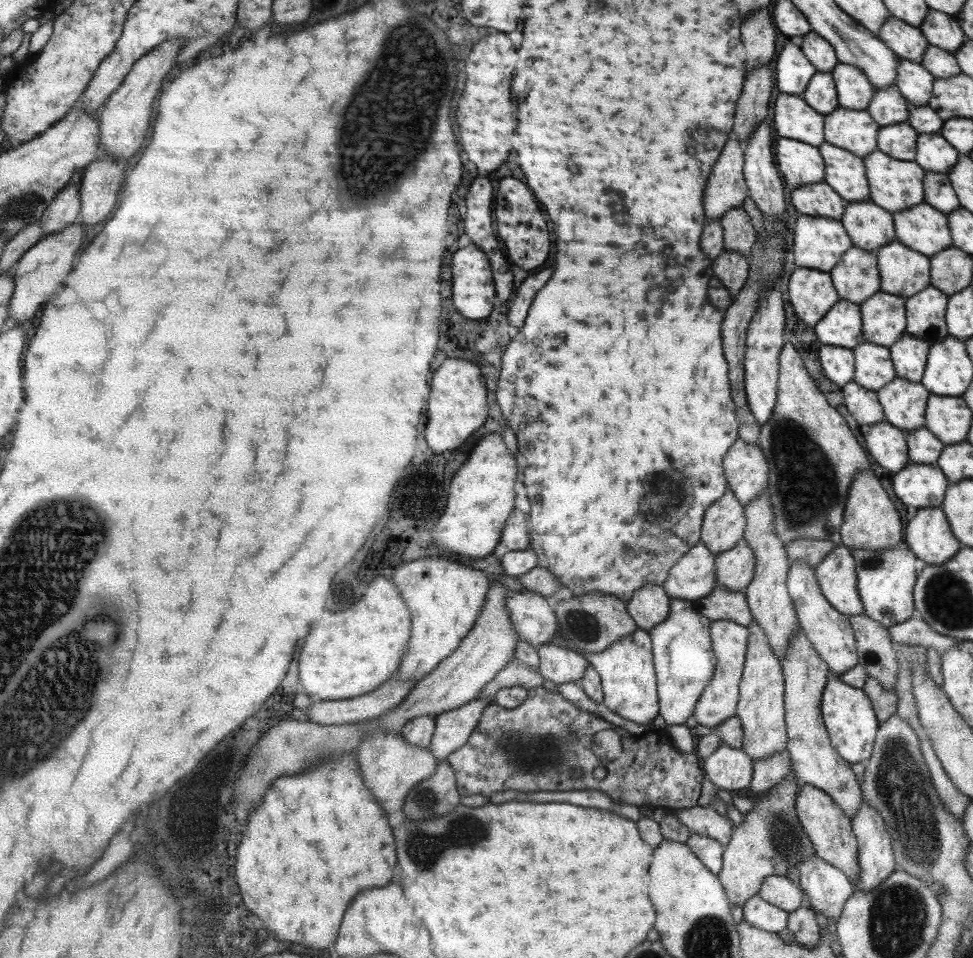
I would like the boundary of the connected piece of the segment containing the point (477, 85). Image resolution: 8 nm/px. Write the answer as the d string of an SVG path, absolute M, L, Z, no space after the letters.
M492 34L482 38L470 52L466 64L464 64L464 74L466 74L466 88L464 96L458 102L456 110L456 122L458 122L458 140L464 146L464 152L468 154L468 160L472 160L478 168L484 168L488 172L498 170L510 154L510 136L514 134L516 128L516 113L518 103L512 106L512 96L510 96L510 84L512 93L519 95L526 90L527 81L522 80L512 71L518 62L518 54L512 42L508 40L506 34Z

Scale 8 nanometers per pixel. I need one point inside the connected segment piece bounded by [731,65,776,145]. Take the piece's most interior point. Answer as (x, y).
(753, 107)

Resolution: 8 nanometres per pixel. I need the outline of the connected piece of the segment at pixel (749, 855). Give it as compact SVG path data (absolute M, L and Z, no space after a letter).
M796 773L787 774L775 784L754 807L743 814L741 823L733 826L733 833L724 852L724 868L718 874L730 904L743 906L754 895L758 895L765 878L773 875L784 876L790 868L816 856L813 842L805 833L797 815L799 778Z

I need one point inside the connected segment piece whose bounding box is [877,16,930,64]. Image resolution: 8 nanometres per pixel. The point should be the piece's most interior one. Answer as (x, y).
(906, 41)

